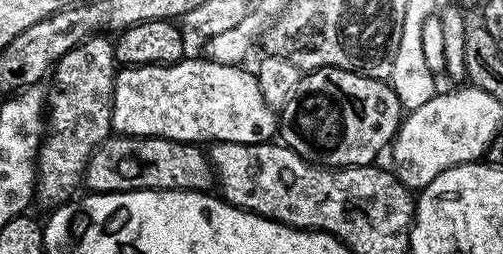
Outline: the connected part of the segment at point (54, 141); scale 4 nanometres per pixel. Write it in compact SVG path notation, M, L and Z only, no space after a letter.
M92 34L73 49L69 49L53 67L55 87L59 91L51 91L49 95L49 114L45 123L49 130L46 132L43 146L39 148L37 164L37 195L50 205L62 205L76 194L74 193L83 183L83 170L91 160L92 153L101 146L104 139L112 134L111 130L111 94L115 92L115 76L117 60L114 42L106 34Z

